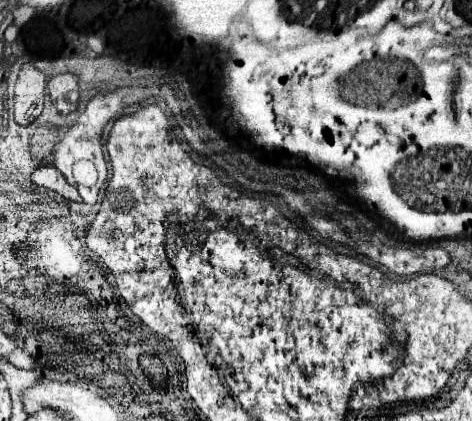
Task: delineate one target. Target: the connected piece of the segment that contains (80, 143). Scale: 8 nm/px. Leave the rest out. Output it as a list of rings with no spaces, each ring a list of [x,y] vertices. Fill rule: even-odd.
[[[114,91],[96,95],[94,99],[88,101],[84,113],[80,113],[78,123],[68,129],[68,133],[64,135],[64,139],[62,139],[62,141],[58,143],[58,147],[56,147],[56,153],[54,153],[52,163],[54,163],[56,169],[66,177],[66,181],[68,181],[70,185],[78,187],[78,193],[80,193],[82,201],[88,203],[88,205],[94,205],[94,203],[98,201],[98,191],[100,191],[100,187],[102,187],[102,183],[104,183],[104,179],[106,179],[106,159],[104,159],[104,153],[102,153],[102,131],[104,131],[106,123],[114,121],[124,107],[126,107],[126,105],[114,105]],[[80,159],[90,159],[90,161],[96,165],[96,169],[98,169],[98,183],[96,183],[94,187],[80,187],[80,185],[74,181],[74,177],[72,177],[72,165],[74,165],[76,161],[80,161]]]

